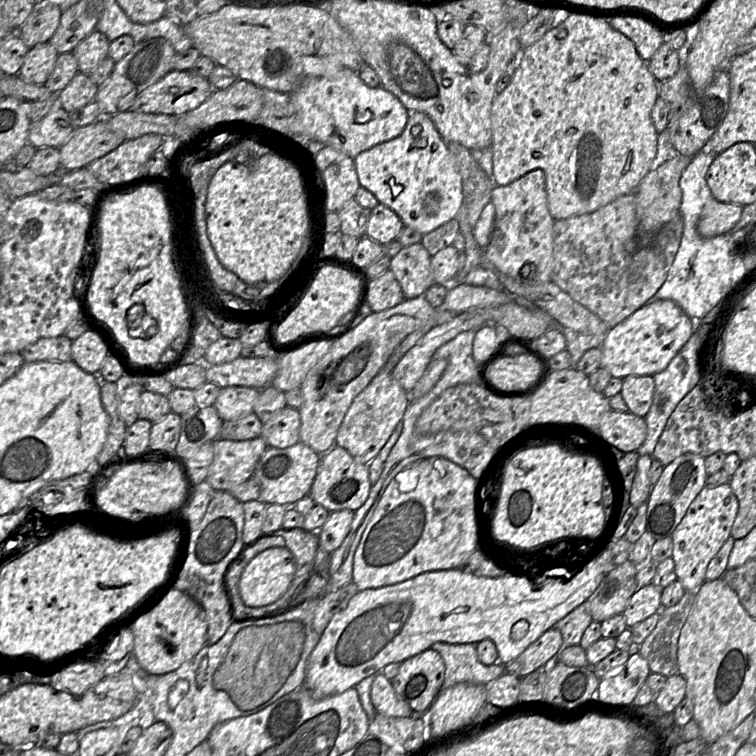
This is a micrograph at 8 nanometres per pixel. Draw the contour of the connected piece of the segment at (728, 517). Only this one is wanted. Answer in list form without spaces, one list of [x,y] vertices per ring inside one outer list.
[[[729,483],[704,487],[692,501],[673,534],[673,553],[677,580],[685,591],[695,592],[705,581],[708,564],[731,537],[731,529],[738,513],[738,499]]]

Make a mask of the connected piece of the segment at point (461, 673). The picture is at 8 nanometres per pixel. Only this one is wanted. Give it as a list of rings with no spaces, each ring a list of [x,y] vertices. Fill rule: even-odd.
[[[437,642],[431,646],[445,663],[445,679],[442,689],[458,683],[471,683],[486,686],[506,673],[505,665],[482,664],[477,655],[476,644],[449,644]]]

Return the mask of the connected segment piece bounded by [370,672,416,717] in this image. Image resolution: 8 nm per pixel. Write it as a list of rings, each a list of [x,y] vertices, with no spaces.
[[[380,672],[371,685],[370,699],[376,712],[390,717],[411,717],[416,714],[396,694],[391,681]]]

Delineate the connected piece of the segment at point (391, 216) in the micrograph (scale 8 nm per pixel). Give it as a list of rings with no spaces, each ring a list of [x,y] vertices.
[[[379,203],[371,210],[365,236],[384,243],[396,238],[402,224],[402,220],[392,209]]]

